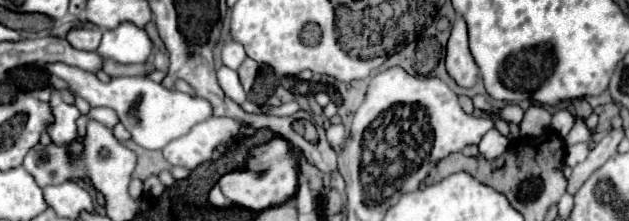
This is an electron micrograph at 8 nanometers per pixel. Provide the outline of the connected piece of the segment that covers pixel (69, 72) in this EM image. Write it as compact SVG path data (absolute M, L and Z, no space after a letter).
M47 63L43 65L51 75L63 79L69 89L83 97L91 107L111 107L123 127L131 133L131 139L149 151L163 149L171 139L181 137L191 131L193 125L209 119L213 115L211 103L203 97L193 97L189 93L181 93L177 89L167 89L161 83L151 81L149 77L115 77L109 83L101 83L95 73L87 73L79 67L63 65L63 63Z

